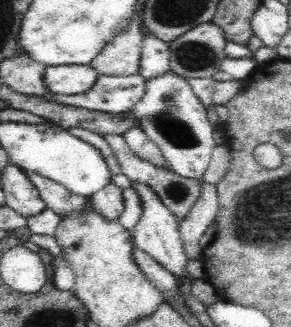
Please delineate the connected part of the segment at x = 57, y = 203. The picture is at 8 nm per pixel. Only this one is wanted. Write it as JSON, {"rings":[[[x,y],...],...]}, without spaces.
{"rings":[[[22,167],[19,168],[31,180],[33,186],[37,188],[46,207],[51,208],[60,217],[63,217],[65,213],[83,209],[83,205],[87,204],[88,199],[71,193],[71,191],[59,182],[53,181],[48,177],[43,177],[34,171],[22,169]]]}

